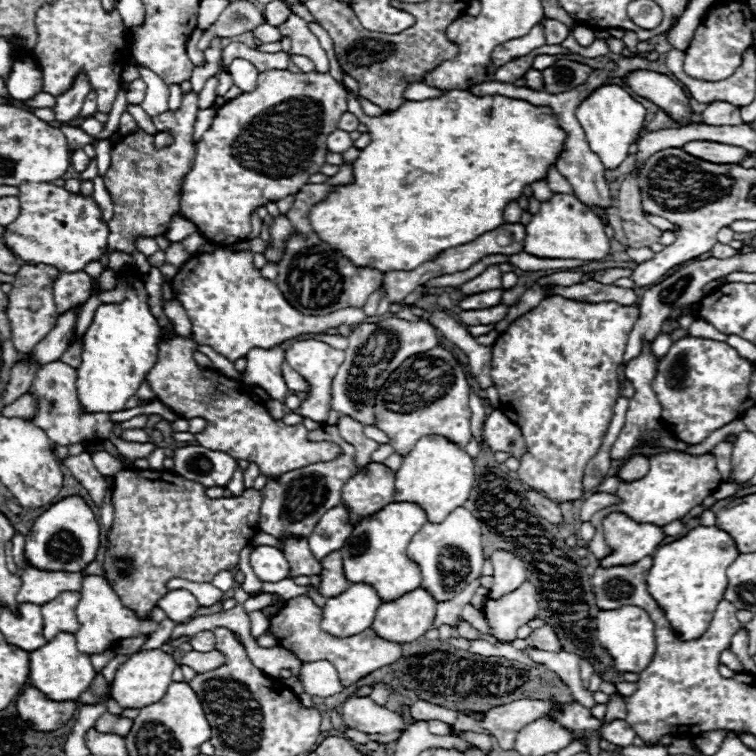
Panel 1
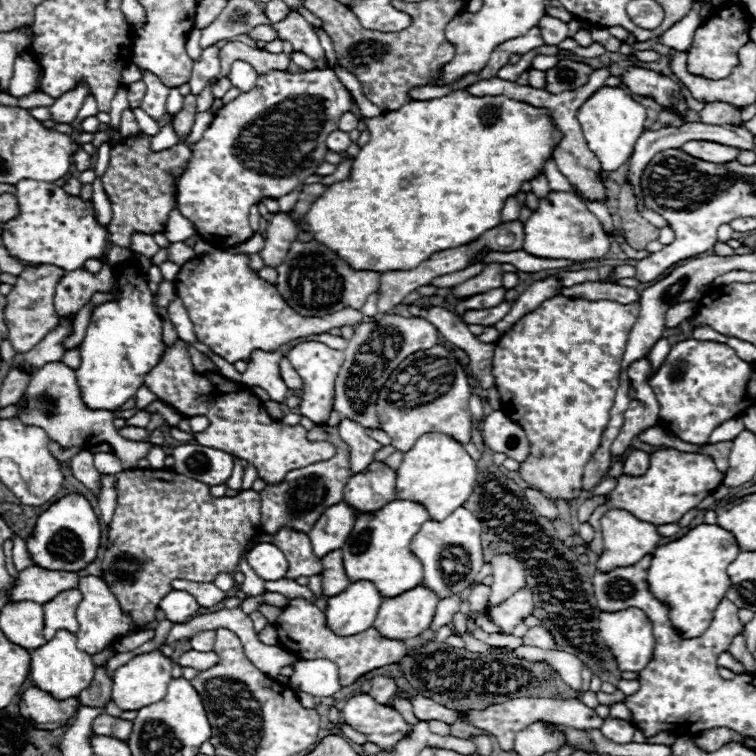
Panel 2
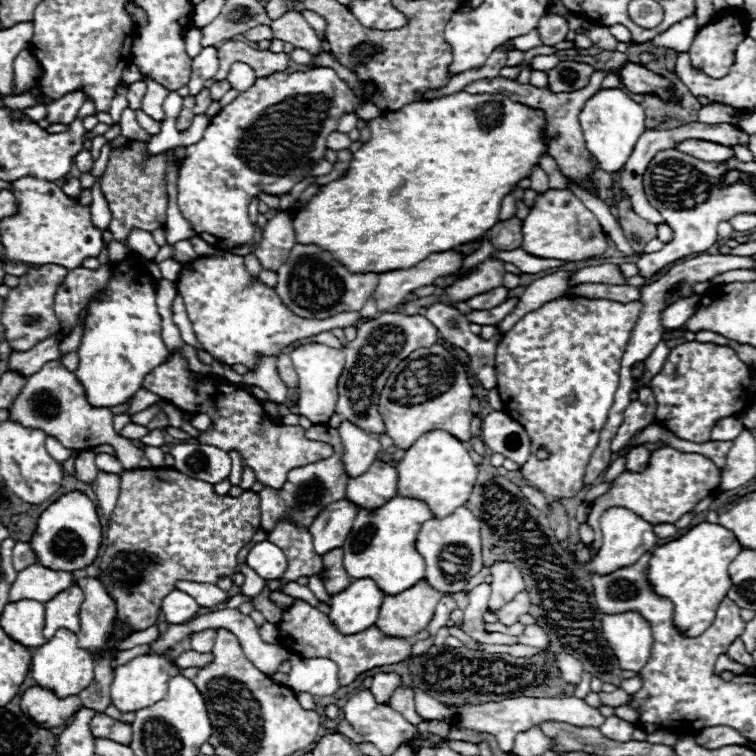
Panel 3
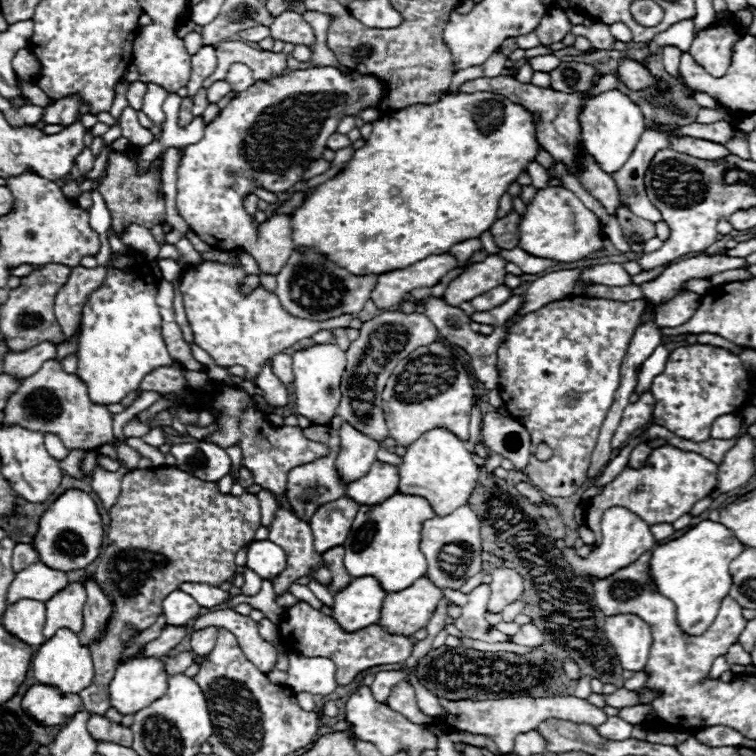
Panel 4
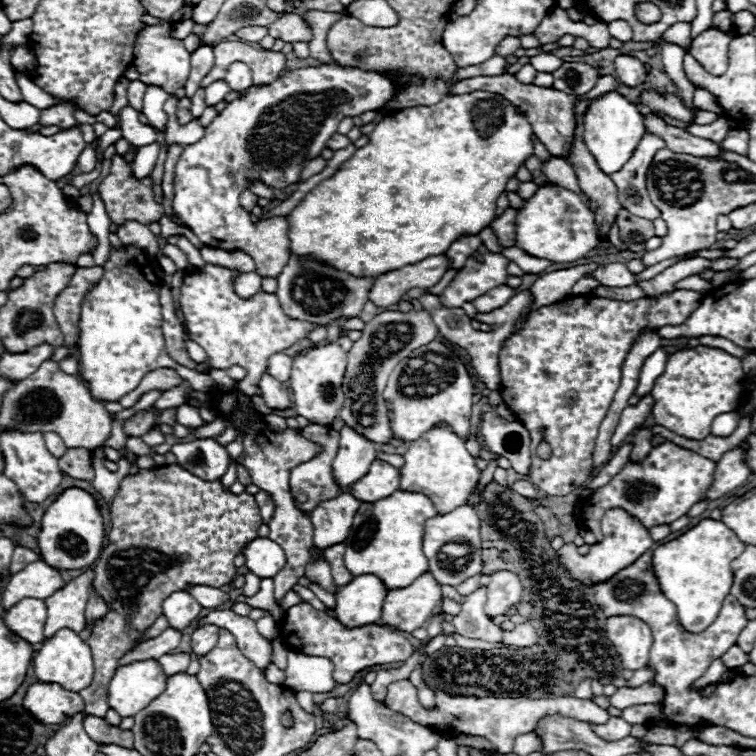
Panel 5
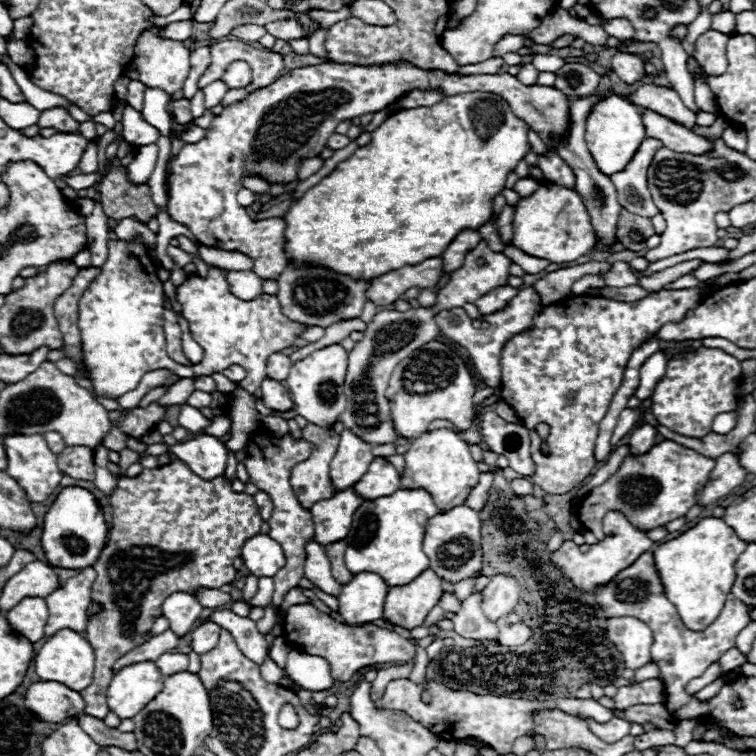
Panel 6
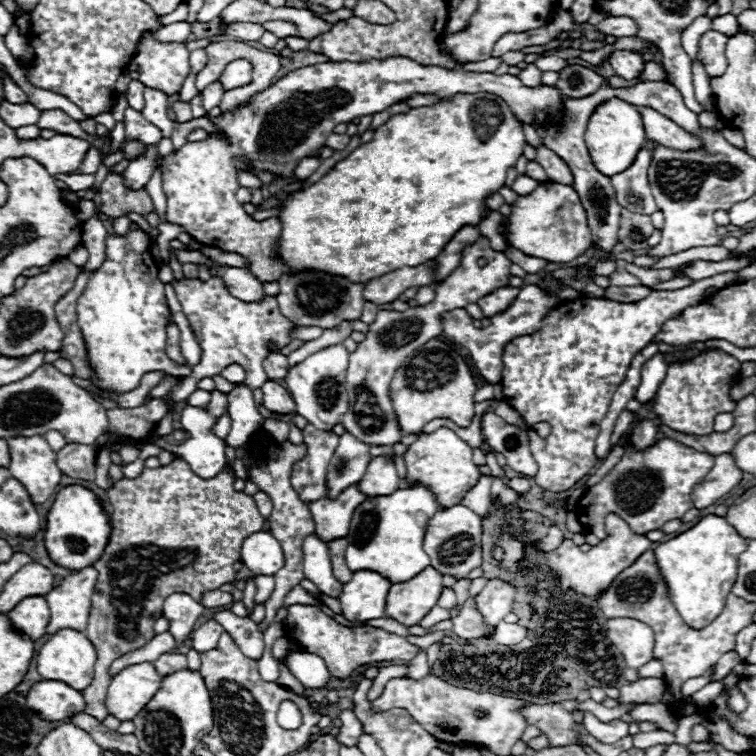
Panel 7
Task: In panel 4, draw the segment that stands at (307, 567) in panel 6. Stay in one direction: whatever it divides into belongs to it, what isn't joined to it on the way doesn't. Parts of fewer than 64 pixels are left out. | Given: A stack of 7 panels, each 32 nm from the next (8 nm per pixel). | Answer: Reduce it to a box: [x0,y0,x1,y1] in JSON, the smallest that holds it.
[308,564,330,588]

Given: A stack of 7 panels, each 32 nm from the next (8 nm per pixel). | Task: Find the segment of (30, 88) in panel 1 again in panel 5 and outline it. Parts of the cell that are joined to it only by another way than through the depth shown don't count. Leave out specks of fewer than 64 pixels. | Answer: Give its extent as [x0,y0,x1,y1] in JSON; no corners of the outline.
[10,46,36,74]

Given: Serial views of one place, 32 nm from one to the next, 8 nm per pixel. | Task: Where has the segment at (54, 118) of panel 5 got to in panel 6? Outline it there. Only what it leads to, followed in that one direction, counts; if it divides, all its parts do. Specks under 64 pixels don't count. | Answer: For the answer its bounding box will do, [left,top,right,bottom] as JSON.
[38,108,80,133]

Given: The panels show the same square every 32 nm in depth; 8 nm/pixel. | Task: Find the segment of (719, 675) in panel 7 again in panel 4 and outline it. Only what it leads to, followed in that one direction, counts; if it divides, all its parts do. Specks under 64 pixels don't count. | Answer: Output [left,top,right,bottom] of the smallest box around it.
[726,642,752,666]

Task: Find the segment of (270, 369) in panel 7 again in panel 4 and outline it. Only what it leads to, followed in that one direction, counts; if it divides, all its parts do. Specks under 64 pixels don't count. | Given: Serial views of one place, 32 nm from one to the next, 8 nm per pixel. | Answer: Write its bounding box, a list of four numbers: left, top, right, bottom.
[270,354,294,384]

